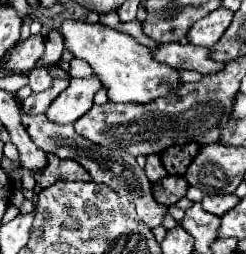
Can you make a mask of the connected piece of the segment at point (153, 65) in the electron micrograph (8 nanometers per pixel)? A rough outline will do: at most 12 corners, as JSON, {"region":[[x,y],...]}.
{"region":[[66,20],[66,48],[110,102],[148,104],[180,72],[132,36]]}

